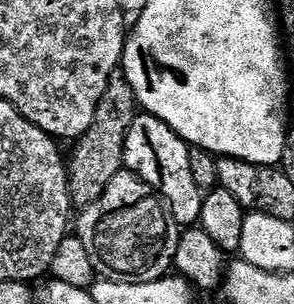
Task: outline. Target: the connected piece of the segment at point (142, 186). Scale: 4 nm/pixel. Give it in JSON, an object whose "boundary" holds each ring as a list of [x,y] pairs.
{"boundary":[[[123,168],[116,176],[112,176],[112,180],[104,188],[104,192],[95,202],[91,202],[89,206],[85,207],[81,211],[82,215],[77,215],[76,218],[76,230],[82,239],[84,244],[84,252],[88,252],[88,256],[92,260],[92,268],[94,269],[95,275],[101,276],[106,280],[117,280],[120,282],[161,282],[167,276],[166,273],[169,270],[175,269],[174,257],[178,251],[178,245],[182,243],[182,236],[184,233],[183,227],[178,225],[178,221],[172,216],[172,208],[162,199],[162,195],[157,190],[153,190],[147,182],[142,178],[138,178],[135,174],[130,173],[129,170]]]}

